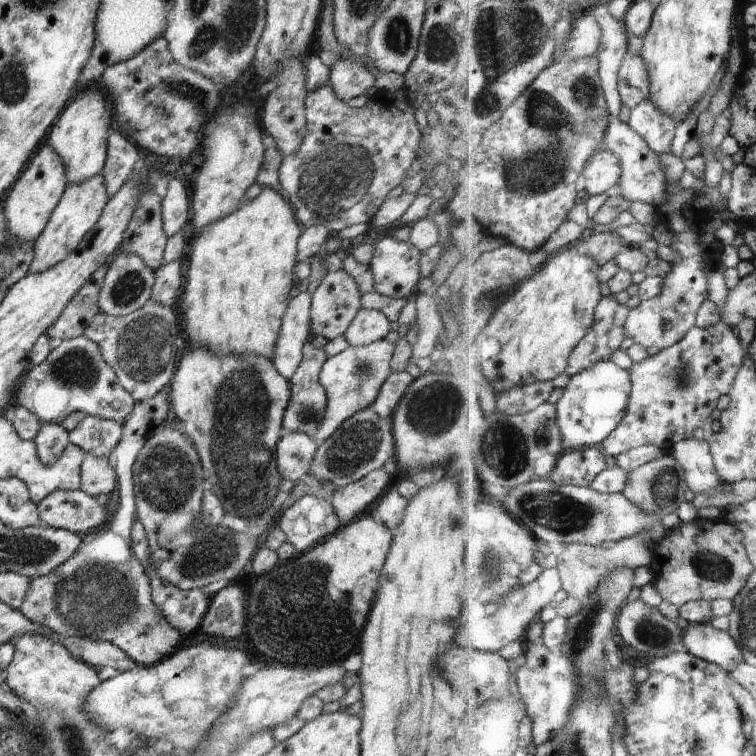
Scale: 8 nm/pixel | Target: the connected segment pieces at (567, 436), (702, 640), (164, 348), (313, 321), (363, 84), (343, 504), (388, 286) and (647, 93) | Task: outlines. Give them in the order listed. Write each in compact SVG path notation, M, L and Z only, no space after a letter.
M614 360L602 361L574 375L558 401L557 419L563 432L567 451L602 444L625 420L633 396L631 371L618 366Z
M683 623L687 650L700 658L718 663L732 672L745 662L738 643L728 631L721 631L711 623Z
M151 300L125 317L100 312L83 335L100 347L102 356L114 369L122 388L136 403L151 399L167 389L166 384L171 382L177 369L178 349L189 346L180 338L176 316L172 324L172 308L164 308Z
M344 270L335 273L326 273L320 286L311 296L310 328L314 335L328 340L342 336L362 308L361 292L356 281Z
M340 59L335 62L334 67L330 70L329 84L340 100L348 102L350 99L356 98L356 96L366 95L366 92L372 86L375 86L374 75L362 62L356 63L353 59Z
M384 468L369 472L363 479L344 488L336 488L329 503L342 524L350 524L369 511L386 490L390 475Z
M387 236L374 242L374 252L369 262L374 279L375 292L393 299L407 299L419 283L420 271L418 266L420 249L409 240L399 241Z
M628 54L620 69L619 89L631 110L651 100L651 76L643 56Z

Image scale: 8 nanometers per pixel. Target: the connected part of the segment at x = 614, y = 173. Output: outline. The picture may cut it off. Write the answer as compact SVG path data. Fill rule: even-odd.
M598 152L594 160L589 162L585 174L587 180L587 191L589 195L607 193L614 188L622 178L622 166L620 157L613 152Z

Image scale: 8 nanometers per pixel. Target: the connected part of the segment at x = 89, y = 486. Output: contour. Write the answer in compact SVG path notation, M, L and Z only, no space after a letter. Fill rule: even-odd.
M86 453L81 464L79 489L91 497L109 495L117 484L117 474L112 459L95 457Z

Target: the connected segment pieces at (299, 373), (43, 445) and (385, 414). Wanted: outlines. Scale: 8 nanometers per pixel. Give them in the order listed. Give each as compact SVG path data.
M310 341L304 344L302 360L296 372L289 380L291 397L283 416L285 431L306 433L311 439L315 436L323 419L323 414L325 413L328 402L326 391L319 381L322 365L326 362L327 358L324 350L312 346Z
M43 423L43 427L33 440L37 455L43 465L53 465L70 443L68 431L57 423Z
M407 372L390 373L383 382L376 400L369 406L370 410L380 418L390 418L412 381L413 378Z

